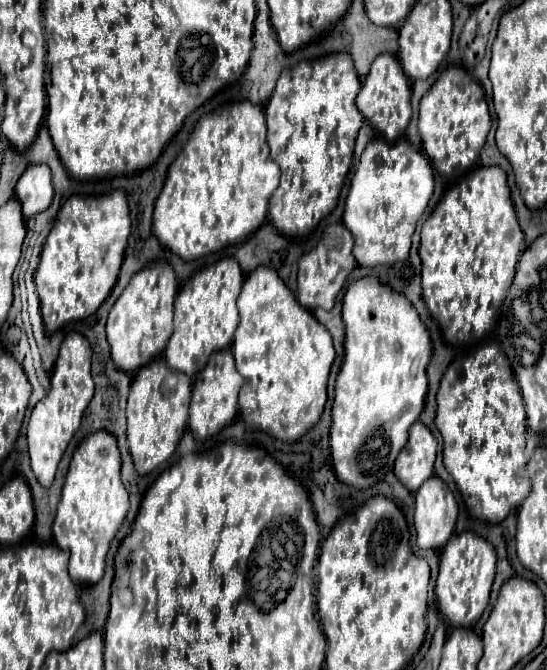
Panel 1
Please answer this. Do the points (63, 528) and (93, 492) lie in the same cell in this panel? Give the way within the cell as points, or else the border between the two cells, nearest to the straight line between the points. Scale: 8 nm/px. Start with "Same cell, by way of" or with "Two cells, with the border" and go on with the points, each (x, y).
Same cell, by way of (67, 509), (79, 487)

